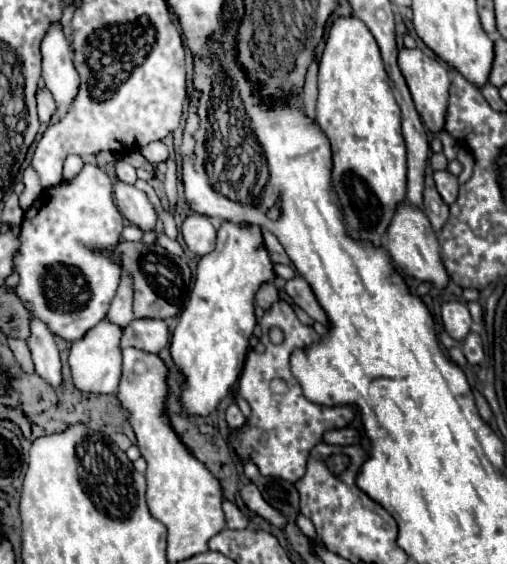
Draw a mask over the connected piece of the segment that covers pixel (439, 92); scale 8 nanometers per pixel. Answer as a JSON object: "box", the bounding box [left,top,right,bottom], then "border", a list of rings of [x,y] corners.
{"box":[398,47,450,133],"border":[[[402,47],[398,51],[398,67],[408,83],[408,89],[412,93],[412,99],[414,99],[414,105],[416,105],[416,111],[420,113],[422,117],[422,123],[432,131],[432,133],[438,133],[442,131],[442,125],[444,125],[444,115],[446,115],[446,105],[448,105],[448,89],[450,89],[450,77],[448,77],[448,71],[446,67],[442,67],[440,63],[436,63],[434,59],[426,57],[418,47],[414,49],[406,49]]]}

